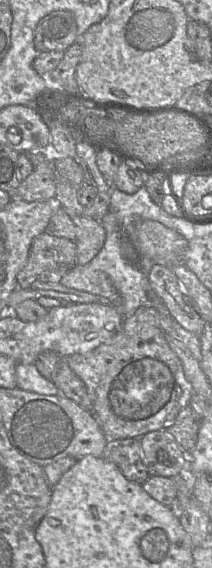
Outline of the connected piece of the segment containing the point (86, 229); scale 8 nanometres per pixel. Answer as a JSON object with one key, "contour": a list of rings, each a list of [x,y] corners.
{"contour":[[[70,216],[73,223],[77,226],[76,263],[87,265],[102,249],[106,231],[99,220],[88,218],[87,216]]]}

